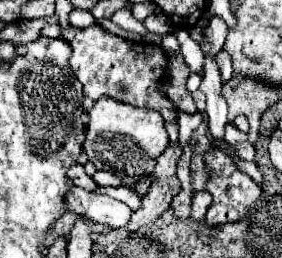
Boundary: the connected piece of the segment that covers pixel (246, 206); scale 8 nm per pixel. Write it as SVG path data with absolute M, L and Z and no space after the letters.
M210 147L210 151L204 155L204 163L206 163L206 181L204 181L204 189L214 197L212 199L212 205L208 207L206 211L206 225L224 225L224 223L236 223L240 219L244 219L252 207L252 203L260 197L262 189L246 175L242 173L234 163L232 159Z

